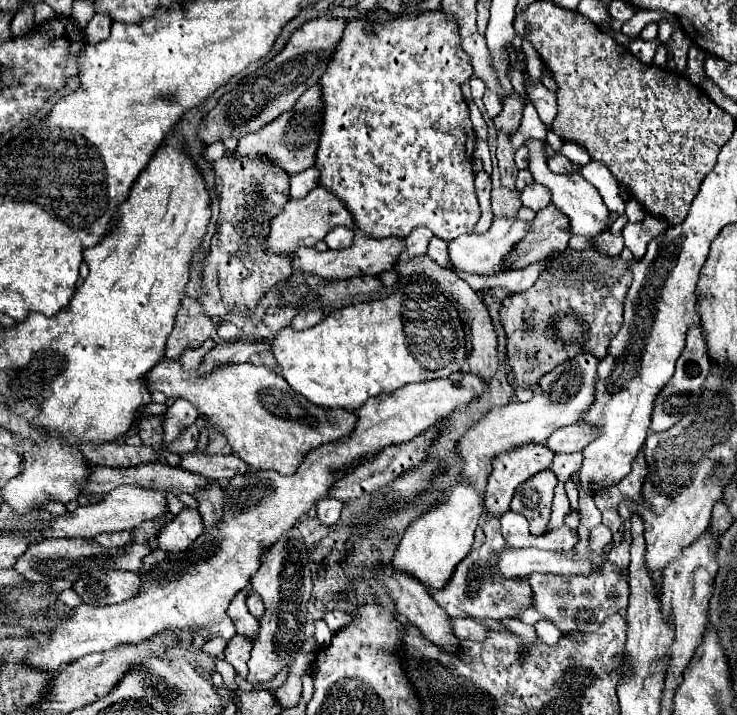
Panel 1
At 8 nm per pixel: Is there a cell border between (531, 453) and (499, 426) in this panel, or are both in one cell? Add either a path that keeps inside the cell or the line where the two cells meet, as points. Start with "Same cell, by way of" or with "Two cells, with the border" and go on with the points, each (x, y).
Two cells, with the border (483, 497), (486, 492), (486, 485), (492, 470), (492, 461), (495, 454), (509, 451), (511, 448), (516, 448), (521, 444), (529, 442), (545, 443)

